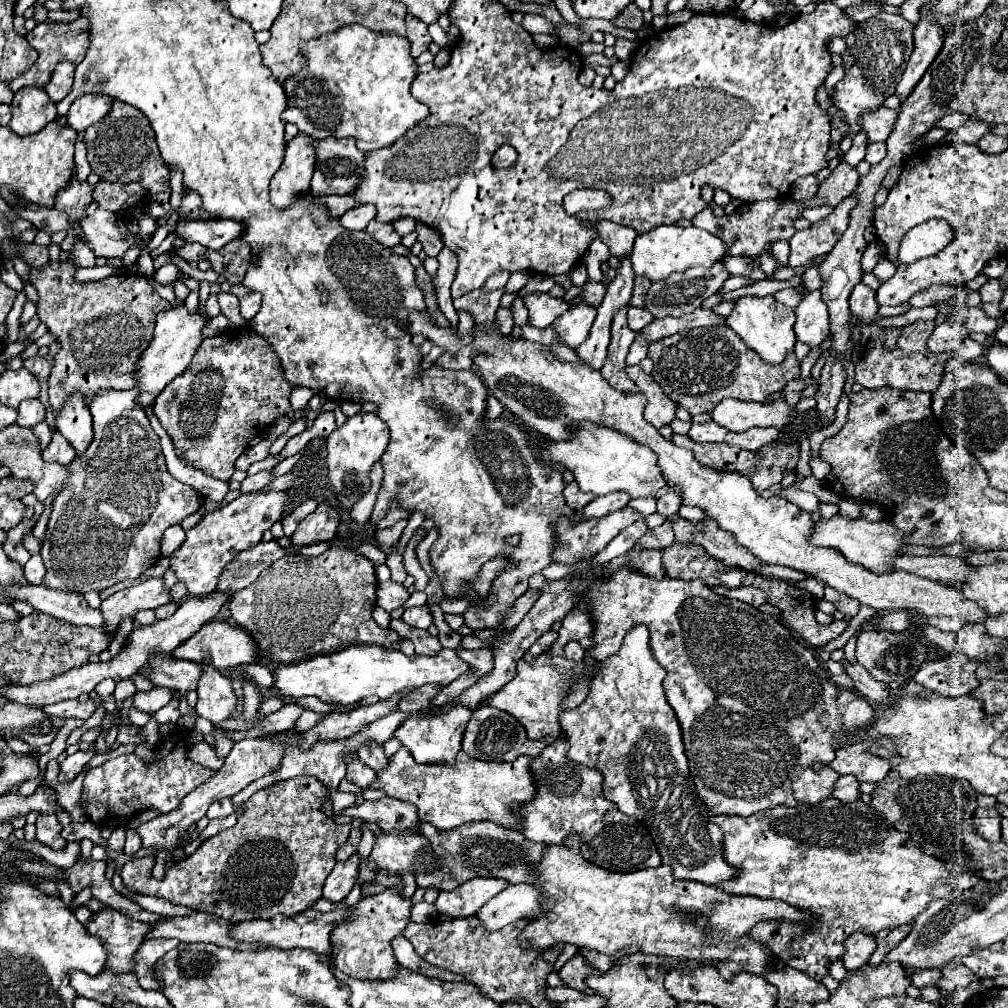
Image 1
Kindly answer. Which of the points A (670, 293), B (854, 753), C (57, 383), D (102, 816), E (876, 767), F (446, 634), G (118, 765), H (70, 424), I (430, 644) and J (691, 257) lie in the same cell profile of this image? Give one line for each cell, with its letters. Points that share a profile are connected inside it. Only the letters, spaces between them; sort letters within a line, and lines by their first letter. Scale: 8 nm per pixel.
A
B E
C
D G
F
H
I
J

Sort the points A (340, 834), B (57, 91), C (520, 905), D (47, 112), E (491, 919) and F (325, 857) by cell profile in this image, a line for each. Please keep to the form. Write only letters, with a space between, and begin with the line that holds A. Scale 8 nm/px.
A F
B
C E
D

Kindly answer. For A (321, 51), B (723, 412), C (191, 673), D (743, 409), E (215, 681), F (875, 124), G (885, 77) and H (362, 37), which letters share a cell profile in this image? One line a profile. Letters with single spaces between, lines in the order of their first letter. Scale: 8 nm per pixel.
A H
B D
C
E
F
G

